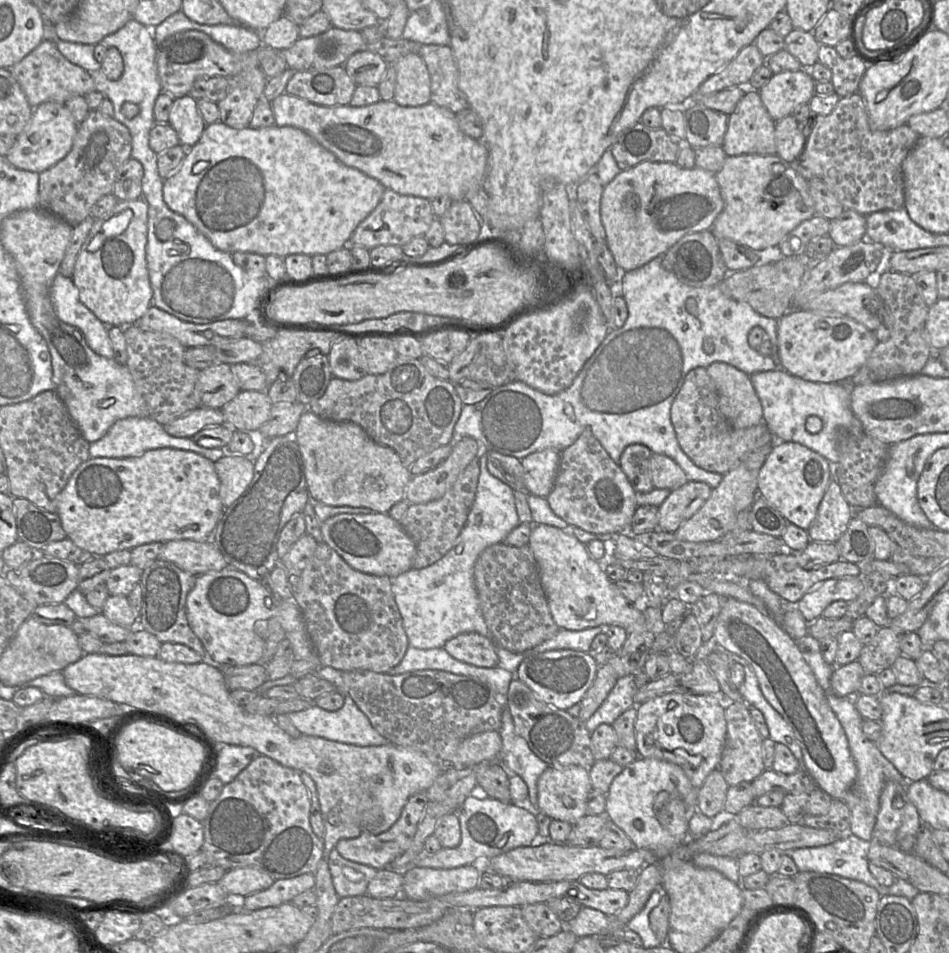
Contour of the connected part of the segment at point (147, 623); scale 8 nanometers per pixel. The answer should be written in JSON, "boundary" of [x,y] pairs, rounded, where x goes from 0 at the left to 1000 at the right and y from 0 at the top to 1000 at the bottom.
{"boundary":[[[164,587],[150,599],[150,639],[145,658],[161,665],[170,675],[193,676],[213,689],[213,695],[231,703],[240,701],[240,697],[227,694],[217,683],[211,671],[202,662],[196,645],[196,629],[207,612],[208,604],[200,602],[183,591]]]}

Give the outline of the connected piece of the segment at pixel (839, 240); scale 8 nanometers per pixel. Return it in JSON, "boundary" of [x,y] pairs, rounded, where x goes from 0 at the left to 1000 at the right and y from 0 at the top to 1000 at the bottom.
{"boundary":[[[898,219],[875,231],[872,248],[880,259],[894,258],[913,251],[913,227]]]}

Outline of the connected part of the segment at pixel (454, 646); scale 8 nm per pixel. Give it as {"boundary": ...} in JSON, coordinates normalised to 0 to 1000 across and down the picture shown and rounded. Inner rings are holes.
{"boundary":[[[501,663],[484,665],[467,680],[477,690],[503,700],[519,701],[526,697],[521,673]]]}

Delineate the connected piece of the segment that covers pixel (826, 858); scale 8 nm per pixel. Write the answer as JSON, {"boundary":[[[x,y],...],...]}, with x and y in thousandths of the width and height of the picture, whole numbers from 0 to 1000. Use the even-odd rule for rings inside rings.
{"boundary":[[[894,875],[874,887],[838,891],[835,893],[827,893],[826,896],[832,897],[842,915],[872,916],[907,924],[915,930],[922,932],[927,939],[950,939],[958,944],[961,944],[967,939],[967,937],[969,937],[962,929],[945,920],[943,920],[940,931],[933,931],[926,928],[926,925],[917,916],[915,893],[916,882],[906,880],[900,875]]]}

